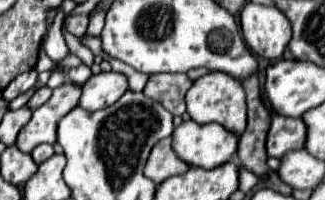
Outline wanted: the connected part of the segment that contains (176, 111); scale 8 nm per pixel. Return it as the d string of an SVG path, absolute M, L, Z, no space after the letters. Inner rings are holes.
M151 74L143 94L161 102L173 116L181 116L185 112L185 94L191 84L187 74Z

